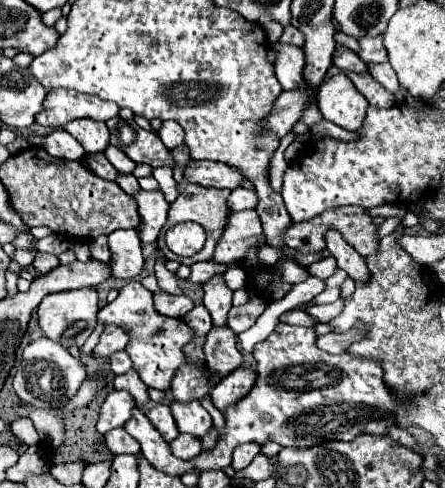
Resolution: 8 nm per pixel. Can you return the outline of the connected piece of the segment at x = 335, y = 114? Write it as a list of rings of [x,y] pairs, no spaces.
[[[338,73],[318,89],[318,109],[326,121],[346,131],[360,131],[368,101],[344,73]]]

